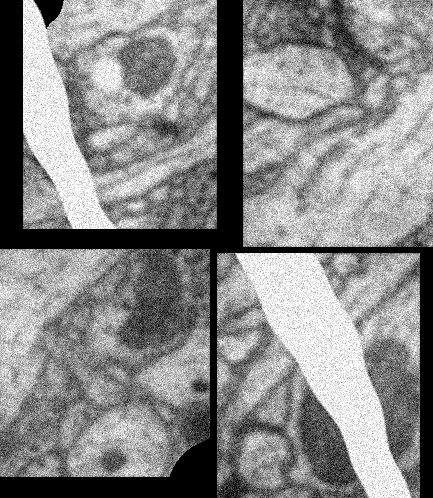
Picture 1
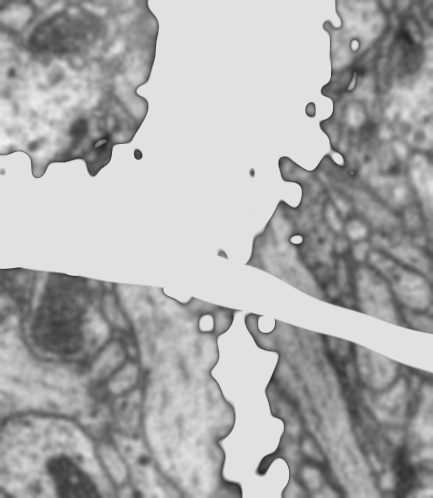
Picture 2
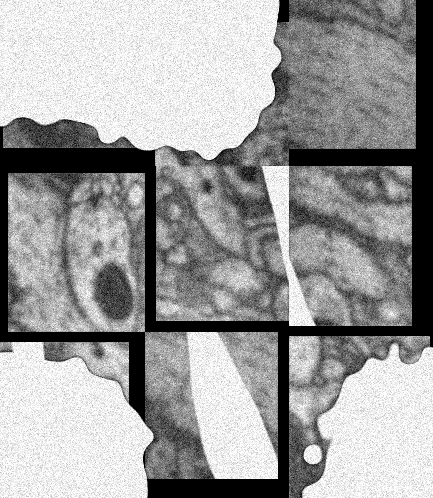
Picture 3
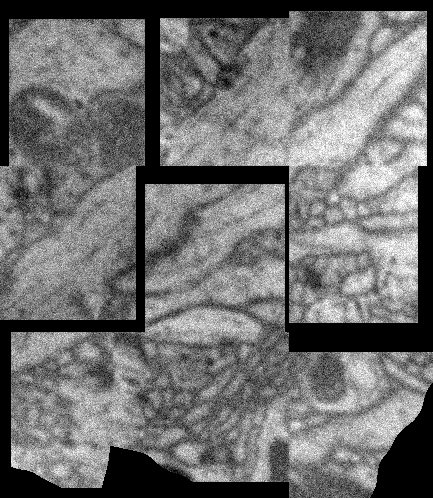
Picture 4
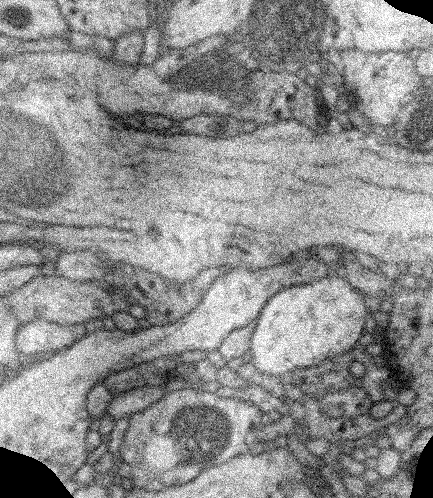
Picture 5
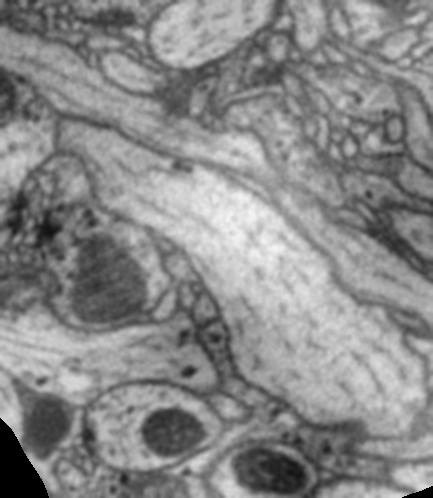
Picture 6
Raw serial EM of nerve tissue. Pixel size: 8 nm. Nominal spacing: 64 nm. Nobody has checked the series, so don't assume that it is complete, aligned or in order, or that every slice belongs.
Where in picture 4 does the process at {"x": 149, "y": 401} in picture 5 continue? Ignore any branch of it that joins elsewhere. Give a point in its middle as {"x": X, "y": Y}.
{"x": 360, "y": 281}

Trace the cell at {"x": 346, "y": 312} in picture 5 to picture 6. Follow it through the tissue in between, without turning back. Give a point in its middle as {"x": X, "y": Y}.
{"x": 193, "y": 34}

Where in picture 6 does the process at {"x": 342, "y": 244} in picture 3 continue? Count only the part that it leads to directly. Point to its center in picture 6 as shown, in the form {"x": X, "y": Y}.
{"x": 420, "y": 231}

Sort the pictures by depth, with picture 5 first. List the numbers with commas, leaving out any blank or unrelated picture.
5, 1, 4, 2, 6, 3

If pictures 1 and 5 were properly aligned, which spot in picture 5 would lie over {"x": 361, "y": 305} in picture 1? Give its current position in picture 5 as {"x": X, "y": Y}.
{"x": 54, "y": 231}

